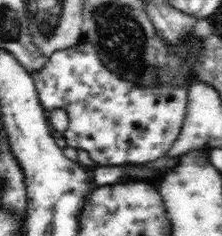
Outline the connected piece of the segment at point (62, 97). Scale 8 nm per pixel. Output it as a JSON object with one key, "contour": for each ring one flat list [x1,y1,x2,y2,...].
{"contour":[[86,39,58,50,47,59,41,71,32,73,40,102,47,111,62,108,69,117,69,127,63,138,67,145,88,152,90,159,98,166,119,166,124,164,145,164,164,157,176,140,184,123,188,93,172,85,135,85,133,81,121,79,100,60,96,48]]}

